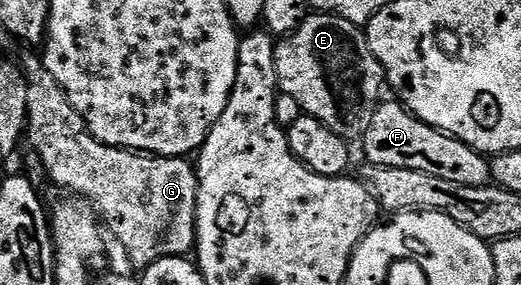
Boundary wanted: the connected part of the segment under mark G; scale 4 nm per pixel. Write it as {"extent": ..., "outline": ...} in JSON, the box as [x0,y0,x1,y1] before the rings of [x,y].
{"extent":[20,54,198,265],"outline":[[[37,54],[21,60],[20,66],[28,81],[28,121],[26,135],[34,146],[38,159],[50,179],[71,196],[85,199],[98,212],[134,263],[149,265],[173,255],[186,257],[196,247],[196,205],[198,204],[198,173],[195,164],[186,157],[167,157],[128,151],[125,147],[110,147],[90,132],[82,114],[68,101],[68,93],[60,89],[56,77],[48,73]]]}

